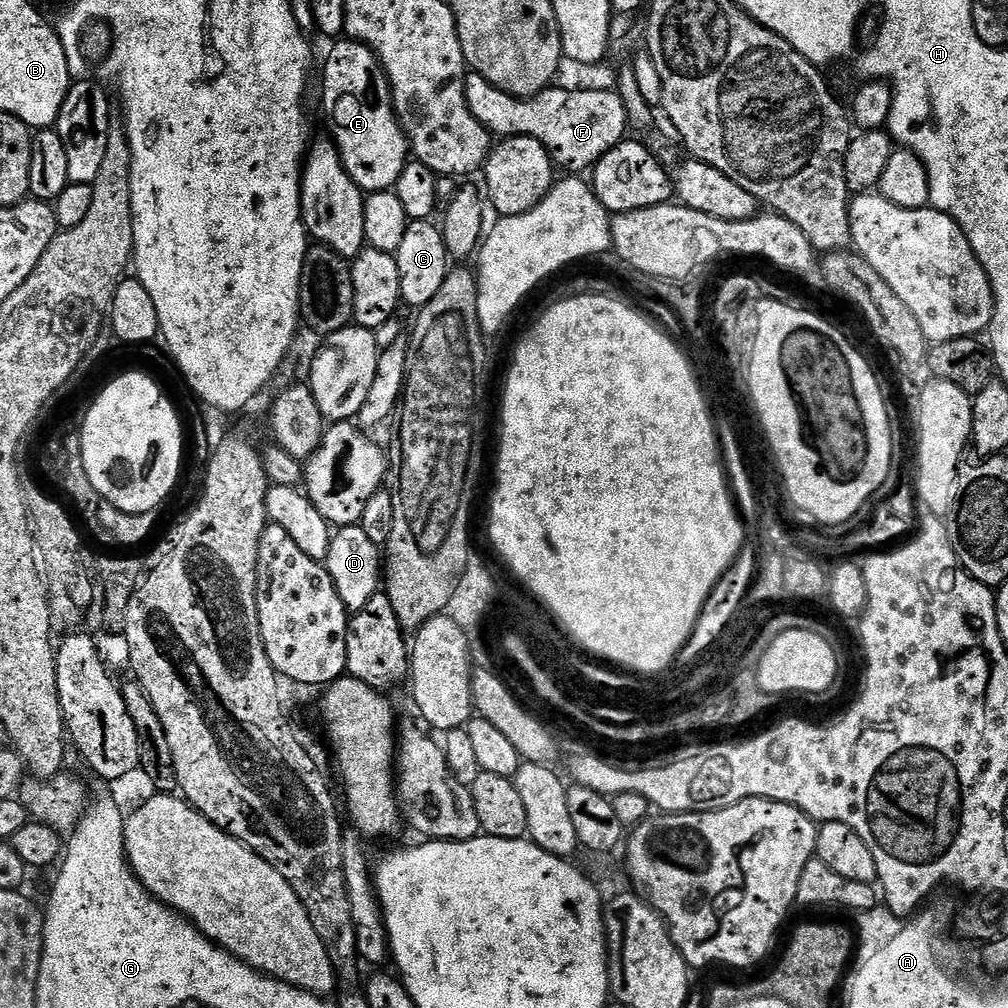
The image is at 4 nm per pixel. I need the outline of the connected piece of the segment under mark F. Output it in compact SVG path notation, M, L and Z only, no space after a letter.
M469 71L463 77L463 81L466 106L470 110L470 114L474 114L474 118L478 118L481 126L488 129L493 137L529 136L534 138L538 142L542 142L542 146L551 154L553 165L560 167L561 164L568 171L565 173L568 174L584 174L584 171L587 173L589 170L595 169L598 161L610 149L617 148L629 131L626 106L622 102L619 91L616 90L607 92L604 88L584 88L581 92L575 92L572 88L549 86L538 94L521 98L498 90L498 86L486 82L486 78L482 78L482 74L477 72Z

